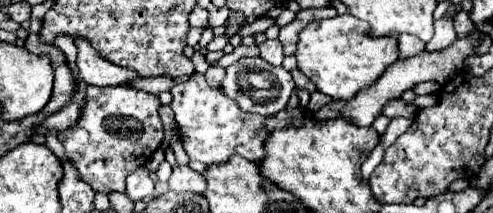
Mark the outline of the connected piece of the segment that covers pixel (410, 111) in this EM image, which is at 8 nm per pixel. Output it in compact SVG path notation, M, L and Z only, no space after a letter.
M393 100L393 102L387 102L387 106L383 108L383 114L389 118L399 118L399 116L413 118L417 114L417 108L413 104L403 102L403 100Z

